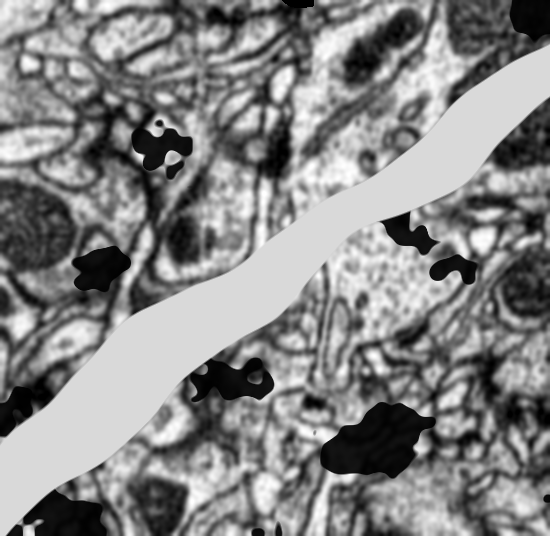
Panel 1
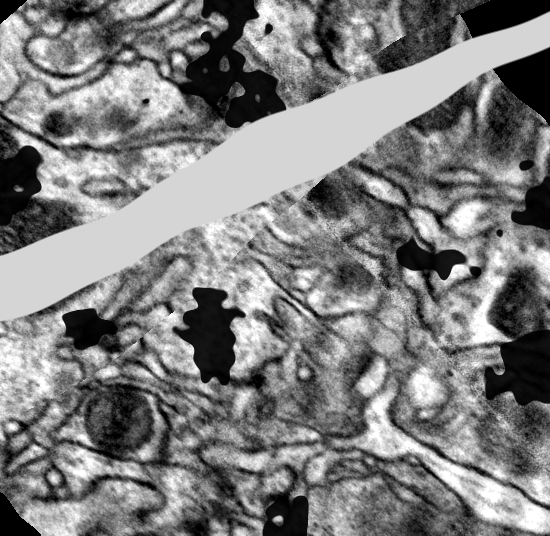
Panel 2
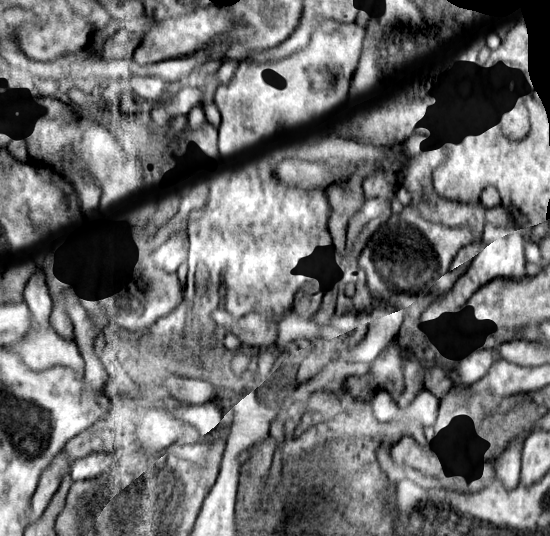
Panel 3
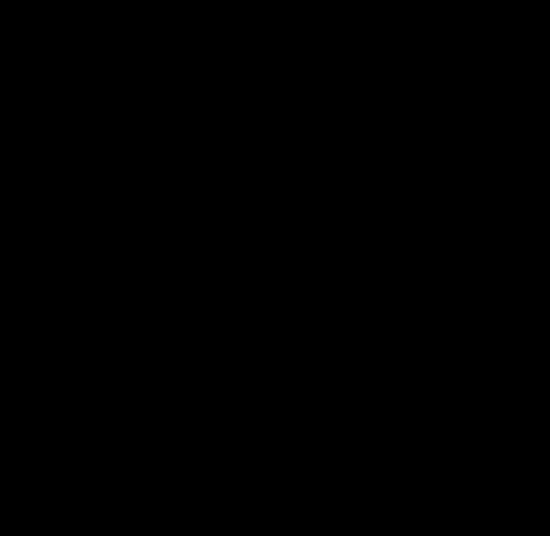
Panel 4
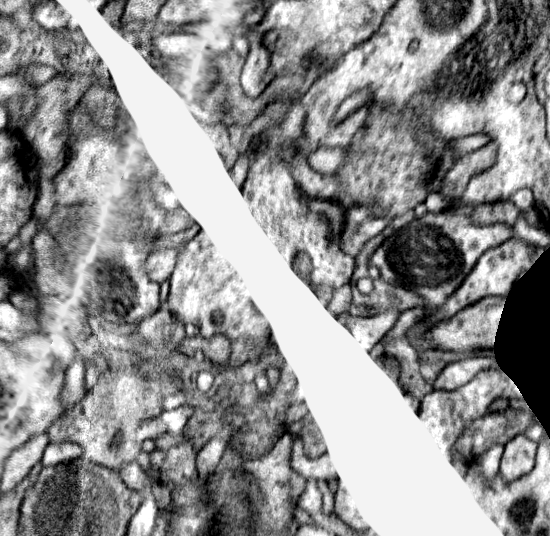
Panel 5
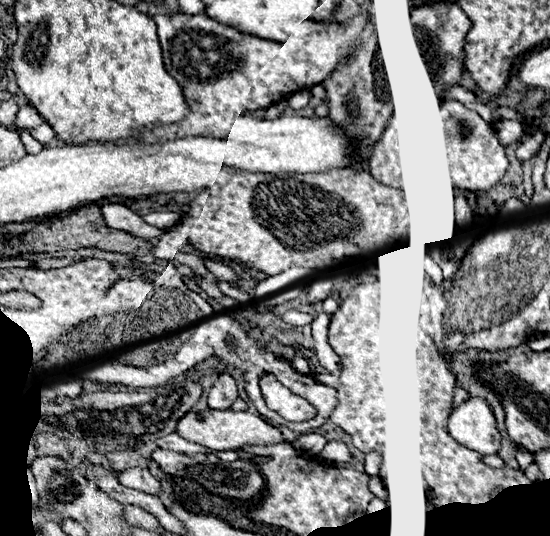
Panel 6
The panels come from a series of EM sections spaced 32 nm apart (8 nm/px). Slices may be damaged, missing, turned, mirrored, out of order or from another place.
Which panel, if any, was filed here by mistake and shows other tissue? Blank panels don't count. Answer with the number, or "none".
6

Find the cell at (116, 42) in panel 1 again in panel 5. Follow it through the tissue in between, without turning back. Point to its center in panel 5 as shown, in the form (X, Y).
(58, 18)

